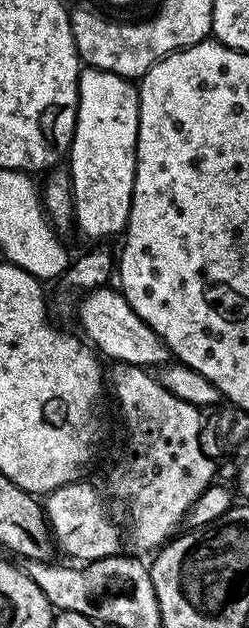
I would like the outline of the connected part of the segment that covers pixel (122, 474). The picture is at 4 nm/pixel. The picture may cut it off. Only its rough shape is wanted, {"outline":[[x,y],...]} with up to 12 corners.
{"outline":[[113,362],[128,444],[108,475],[135,550],[213,486],[201,408]]}

